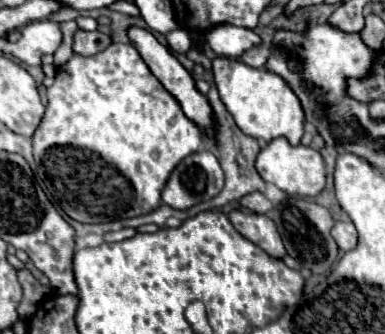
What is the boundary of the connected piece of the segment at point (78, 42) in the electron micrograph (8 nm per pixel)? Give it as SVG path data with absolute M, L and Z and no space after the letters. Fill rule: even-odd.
M77 30L73 36L73 52L81 56L93 56L105 50L109 44L111 44L111 38L99 30L93 30L93 32Z

